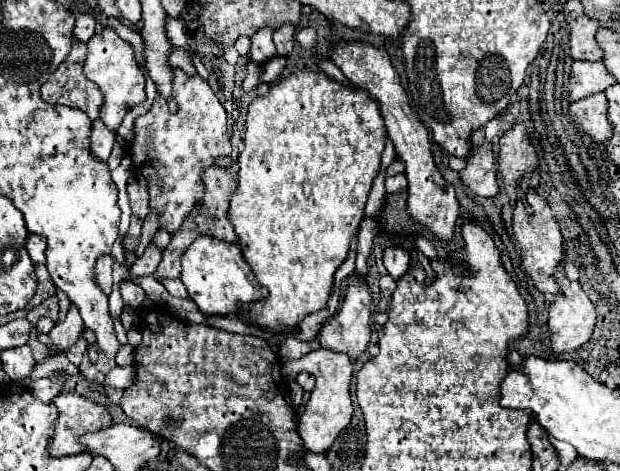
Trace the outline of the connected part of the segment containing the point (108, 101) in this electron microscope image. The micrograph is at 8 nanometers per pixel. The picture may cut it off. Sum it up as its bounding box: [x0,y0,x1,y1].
[83,28,147,134]

